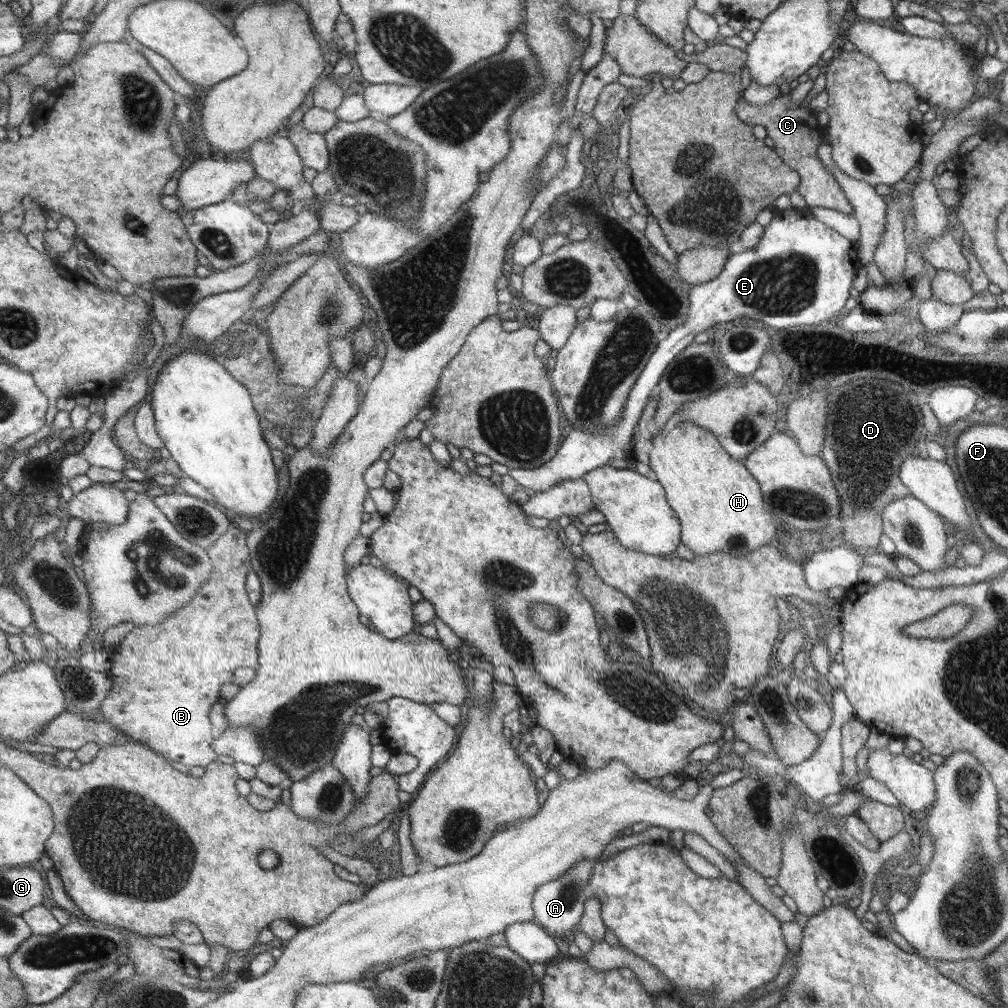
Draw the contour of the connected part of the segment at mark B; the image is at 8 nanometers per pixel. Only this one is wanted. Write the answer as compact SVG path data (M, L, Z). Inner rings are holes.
M236 523L229 526L219 540L207 549L209 559L215 568L208 581L200 586L193 602L181 612L170 614L169 618L156 626L141 625L133 628L130 635L121 642L119 654L113 655L109 675L114 688L98 708L116 730L137 740L151 750L164 753L169 762L179 762L188 769L191 766L206 767L217 760L211 749L211 725L208 719L209 707L220 696L221 684L231 683L231 672L235 668L252 668L258 664L258 643L260 639L259 620L255 607L248 601L245 582L251 571L251 556L248 554L247 535L237 528Z

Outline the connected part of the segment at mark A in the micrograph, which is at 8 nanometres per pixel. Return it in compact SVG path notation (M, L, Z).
M581 859L577 864L571 866L559 877L551 881L544 882L543 885L535 889L531 896L531 911L534 915L533 922L543 927L555 936L564 938L567 930L576 930L584 910L584 902L592 896L589 879L592 876L593 860Z

